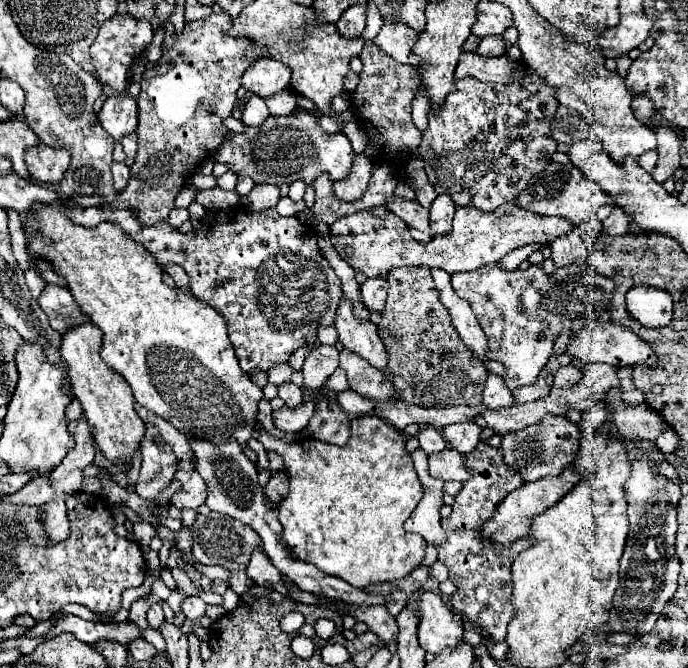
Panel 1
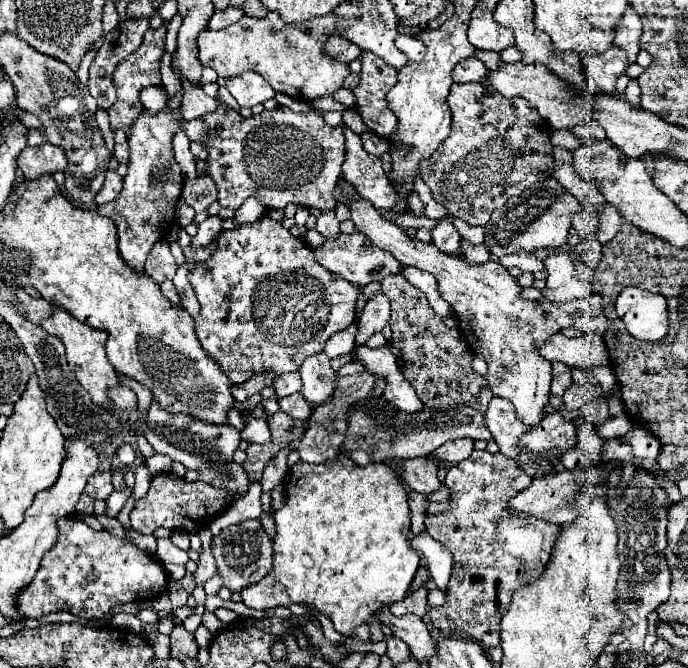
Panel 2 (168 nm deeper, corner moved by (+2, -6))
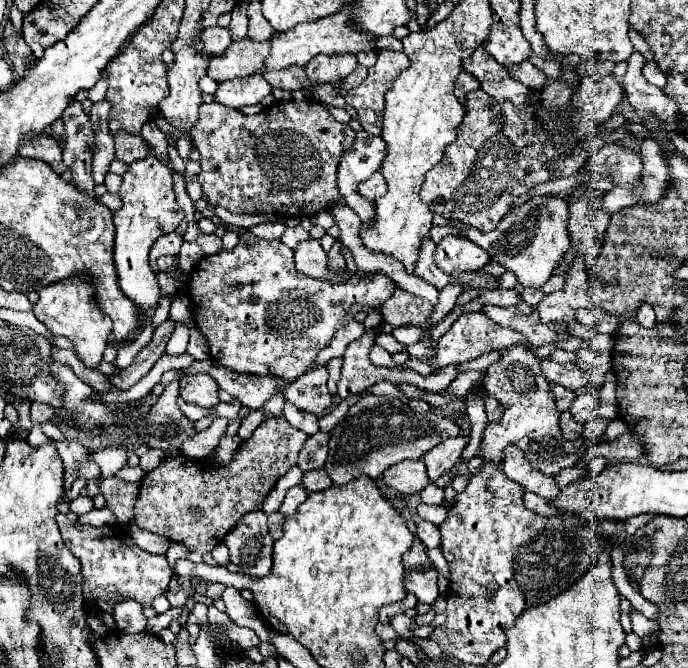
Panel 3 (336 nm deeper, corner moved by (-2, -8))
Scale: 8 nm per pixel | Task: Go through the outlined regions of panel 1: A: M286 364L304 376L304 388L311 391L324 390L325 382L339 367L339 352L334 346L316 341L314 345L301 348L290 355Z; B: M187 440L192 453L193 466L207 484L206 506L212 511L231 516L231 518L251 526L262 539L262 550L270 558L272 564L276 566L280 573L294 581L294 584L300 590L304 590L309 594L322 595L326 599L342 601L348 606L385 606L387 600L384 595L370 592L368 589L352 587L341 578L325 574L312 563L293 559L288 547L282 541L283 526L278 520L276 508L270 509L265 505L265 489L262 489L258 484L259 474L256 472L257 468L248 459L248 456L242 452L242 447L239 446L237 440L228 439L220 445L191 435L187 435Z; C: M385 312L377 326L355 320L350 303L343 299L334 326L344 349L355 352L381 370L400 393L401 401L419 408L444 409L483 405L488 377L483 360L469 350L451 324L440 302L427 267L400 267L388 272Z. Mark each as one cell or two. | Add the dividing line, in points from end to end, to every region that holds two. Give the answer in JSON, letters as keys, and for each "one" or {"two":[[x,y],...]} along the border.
{"A":{"two":[[319,343],[305,356],[301,370]]},"B":"one","C":{"two":[[377,326],[377,334],[386,350],[386,373]]}}

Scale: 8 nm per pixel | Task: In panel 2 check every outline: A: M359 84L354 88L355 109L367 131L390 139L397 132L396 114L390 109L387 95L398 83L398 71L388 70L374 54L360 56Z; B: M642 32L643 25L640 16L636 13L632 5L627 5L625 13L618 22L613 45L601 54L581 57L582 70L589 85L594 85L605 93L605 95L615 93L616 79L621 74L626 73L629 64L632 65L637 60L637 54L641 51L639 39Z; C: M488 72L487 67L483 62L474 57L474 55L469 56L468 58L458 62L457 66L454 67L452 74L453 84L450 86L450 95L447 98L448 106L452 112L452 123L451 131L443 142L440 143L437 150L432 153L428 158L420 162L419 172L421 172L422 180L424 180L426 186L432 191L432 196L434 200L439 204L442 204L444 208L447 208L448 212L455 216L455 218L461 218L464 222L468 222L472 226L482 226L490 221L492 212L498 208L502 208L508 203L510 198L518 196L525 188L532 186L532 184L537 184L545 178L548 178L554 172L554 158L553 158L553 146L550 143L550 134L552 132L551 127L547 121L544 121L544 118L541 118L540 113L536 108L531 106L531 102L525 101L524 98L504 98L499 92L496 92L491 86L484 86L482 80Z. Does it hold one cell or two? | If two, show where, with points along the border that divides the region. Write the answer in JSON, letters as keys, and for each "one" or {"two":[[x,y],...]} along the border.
{"A":"one","B":{"two":[[614,43],[624,50],[629,63]]},"C":{"two":[[453,81],[467,81],[480,81]]}}

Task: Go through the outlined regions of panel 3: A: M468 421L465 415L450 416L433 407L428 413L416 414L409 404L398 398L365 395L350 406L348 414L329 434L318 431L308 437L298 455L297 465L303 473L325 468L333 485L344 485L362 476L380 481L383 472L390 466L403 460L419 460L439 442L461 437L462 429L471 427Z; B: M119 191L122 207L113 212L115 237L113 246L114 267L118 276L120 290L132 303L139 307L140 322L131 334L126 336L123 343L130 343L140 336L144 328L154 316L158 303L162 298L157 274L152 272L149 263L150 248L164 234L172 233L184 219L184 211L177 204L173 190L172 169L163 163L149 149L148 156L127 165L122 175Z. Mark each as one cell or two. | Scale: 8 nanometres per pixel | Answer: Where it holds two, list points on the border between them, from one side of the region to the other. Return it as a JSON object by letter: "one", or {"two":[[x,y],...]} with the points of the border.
{"A":{"two":[[329,434],[327,441],[328,451],[323,467]]},"B":"one"}

